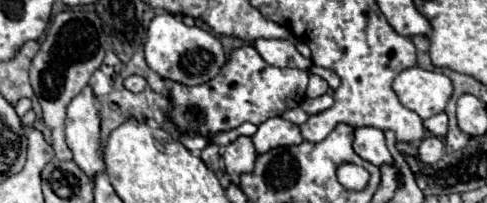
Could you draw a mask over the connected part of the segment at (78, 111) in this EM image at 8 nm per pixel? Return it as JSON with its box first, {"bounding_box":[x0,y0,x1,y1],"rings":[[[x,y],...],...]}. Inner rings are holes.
{"bounding_box":[65,86,105,176],"rings":[[[87,86],[83,92],[67,106],[65,122],[67,146],[73,152],[75,164],[89,176],[105,172],[105,164],[99,156],[99,116],[93,90]]]}

